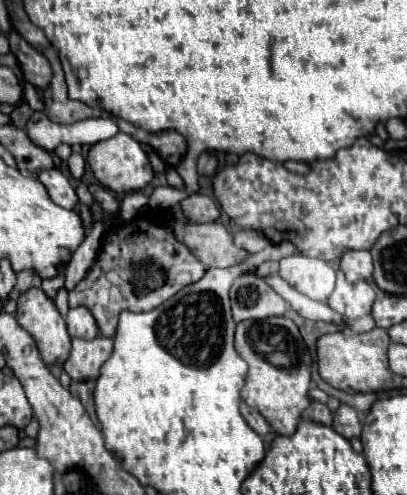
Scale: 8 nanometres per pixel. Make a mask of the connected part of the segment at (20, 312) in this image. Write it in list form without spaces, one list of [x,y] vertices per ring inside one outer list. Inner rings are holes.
[[[30,288],[28,292],[18,296],[18,308],[16,308],[16,320],[18,324],[30,332],[30,336],[36,340],[36,346],[42,354],[42,360],[50,364],[64,364],[68,354],[70,354],[70,334],[66,328],[64,316],[58,312],[56,302],[44,294],[42,288]]]

